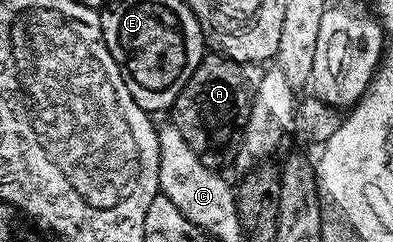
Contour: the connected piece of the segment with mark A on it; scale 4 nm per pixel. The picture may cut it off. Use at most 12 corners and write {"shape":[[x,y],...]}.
{"shape":[[205,54],[170,109],[202,165],[240,151],[265,68]]}

